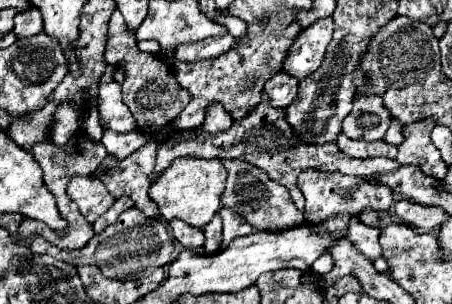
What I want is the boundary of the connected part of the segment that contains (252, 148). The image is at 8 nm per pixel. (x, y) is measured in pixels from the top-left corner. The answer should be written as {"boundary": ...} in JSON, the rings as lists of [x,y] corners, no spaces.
{"boundary":[[[262,96],[262,104],[258,104],[250,116],[240,120],[240,124],[232,126],[226,132],[220,134],[208,134],[204,130],[184,130],[180,134],[180,148],[158,148],[158,158],[162,162],[156,162],[154,172],[150,176],[152,182],[158,180],[158,176],[176,160],[176,158],[186,158],[186,156],[196,156],[196,158],[236,158],[236,160],[246,160],[252,166],[264,170],[270,180],[282,184],[292,192],[292,202],[296,204],[298,210],[304,208],[304,196],[298,190],[298,174],[302,170],[326,170],[326,172],[342,172],[342,174],[354,174],[362,178],[372,178],[384,172],[396,170],[400,164],[390,158],[366,158],[366,160],[356,160],[340,152],[336,144],[324,144],[324,146],[312,146],[312,144],[300,144],[296,140],[296,134],[292,132],[290,124],[284,118],[282,108],[272,108],[268,98]]]}

